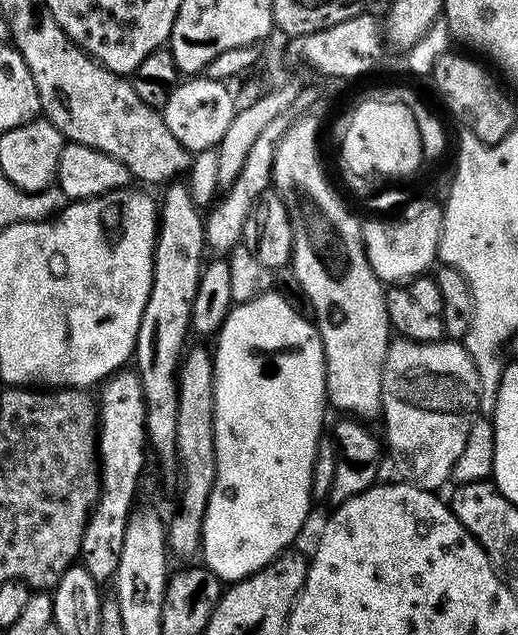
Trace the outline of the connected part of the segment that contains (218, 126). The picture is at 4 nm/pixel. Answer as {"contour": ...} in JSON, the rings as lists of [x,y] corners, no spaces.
{"contour":[[[197,74],[181,82],[174,94],[170,94],[170,102],[166,102],[162,109],[172,139],[193,154],[215,149],[222,142],[222,134],[226,134],[238,111],[238,103],[228,88],[231,87],[225,81],[211,80],[206,74]]]}

